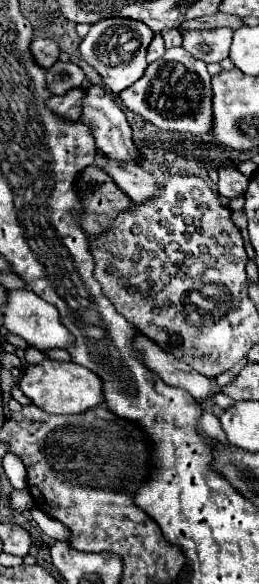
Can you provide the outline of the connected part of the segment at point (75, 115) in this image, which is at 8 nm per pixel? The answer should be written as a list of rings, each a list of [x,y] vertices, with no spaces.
[[[75,87],[67,91],[65,95],[53,95],[47,99],[47,107],[55,111],[57,115],[69,119],[69,121],[79,121],[81,113],[81,101],[83,101],[83,87]]]

